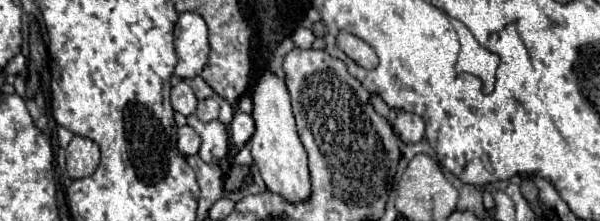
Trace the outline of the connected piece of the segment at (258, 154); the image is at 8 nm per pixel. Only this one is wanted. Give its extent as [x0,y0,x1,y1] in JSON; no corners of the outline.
[249,71,311,203]

